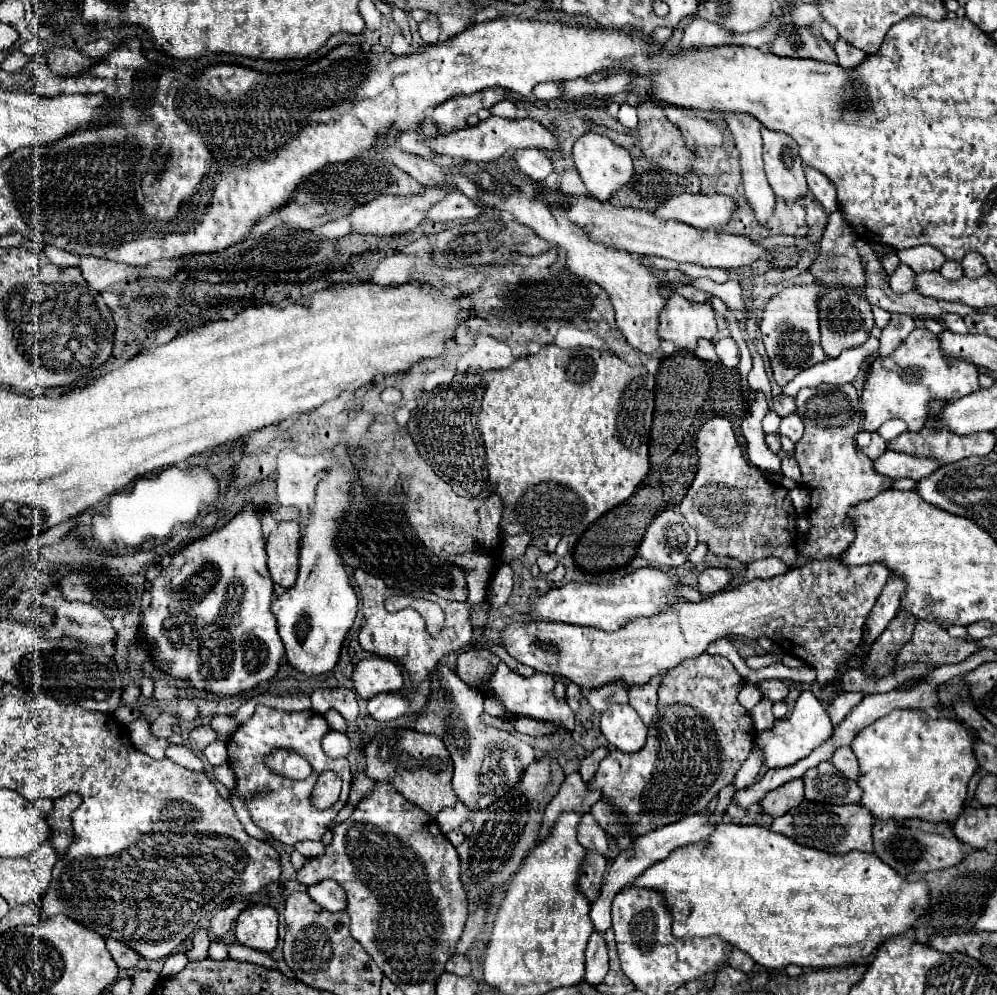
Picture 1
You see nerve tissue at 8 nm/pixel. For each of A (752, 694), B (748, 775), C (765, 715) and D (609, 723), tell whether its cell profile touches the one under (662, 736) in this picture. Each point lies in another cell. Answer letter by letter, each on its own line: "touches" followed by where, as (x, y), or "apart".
A: touches (739, 701)
B: touches (743, 763)
C: touches (752, 722)
D: touches (636, 750)

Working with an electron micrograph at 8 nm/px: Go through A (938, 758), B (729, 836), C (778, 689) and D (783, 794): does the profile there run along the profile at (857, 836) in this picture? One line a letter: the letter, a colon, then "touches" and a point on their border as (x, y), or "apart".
A: touches (868, 809)
B: touches (817, 848)
C: apart
D: touches (789, 809)

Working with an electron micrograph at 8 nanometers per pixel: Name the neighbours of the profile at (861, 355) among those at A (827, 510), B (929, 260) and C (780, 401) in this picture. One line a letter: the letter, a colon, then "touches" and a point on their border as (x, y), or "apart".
A: touches (821, 385)
B: apart
C: touches (788, 395)

